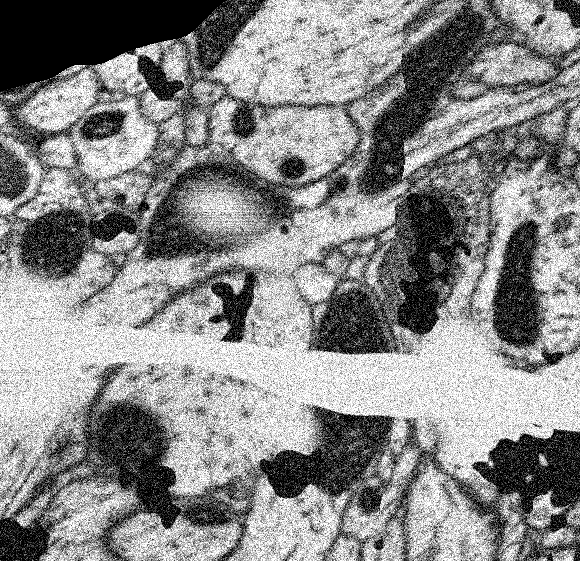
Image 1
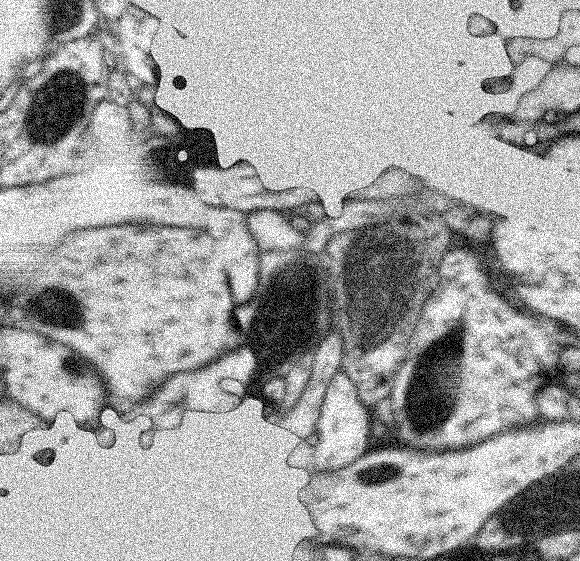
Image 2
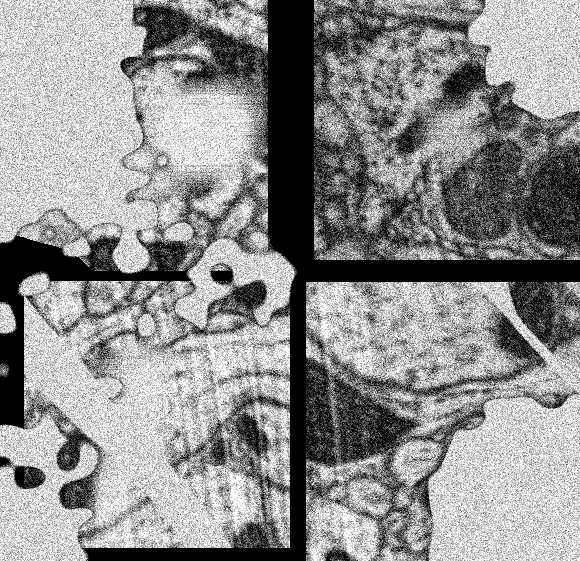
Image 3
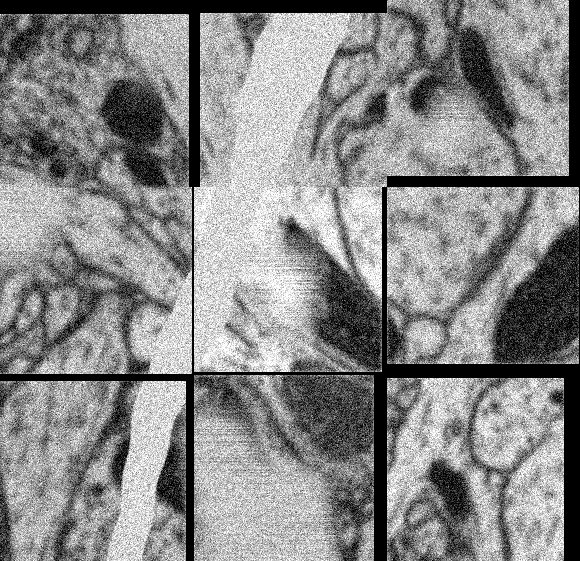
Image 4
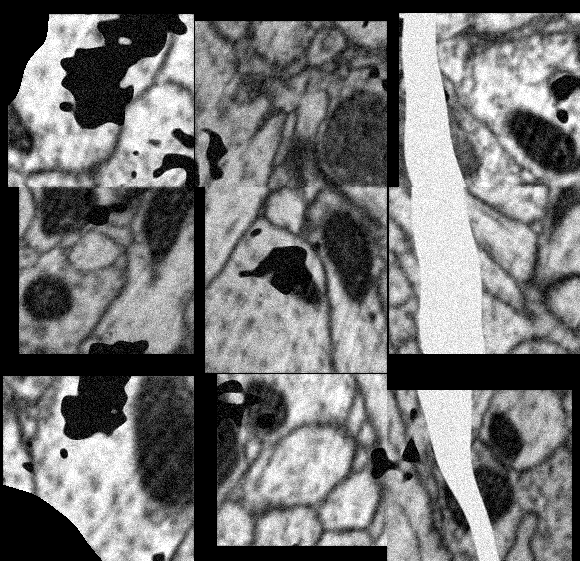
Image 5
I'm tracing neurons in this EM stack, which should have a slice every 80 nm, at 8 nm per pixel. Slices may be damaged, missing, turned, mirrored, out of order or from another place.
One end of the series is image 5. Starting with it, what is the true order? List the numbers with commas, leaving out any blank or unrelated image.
5, 2, 4, 1, 3

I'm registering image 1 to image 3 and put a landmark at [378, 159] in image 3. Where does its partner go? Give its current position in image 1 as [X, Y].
[552, 181]

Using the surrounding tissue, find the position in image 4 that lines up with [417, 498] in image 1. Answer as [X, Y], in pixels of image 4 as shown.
[161, 270]

